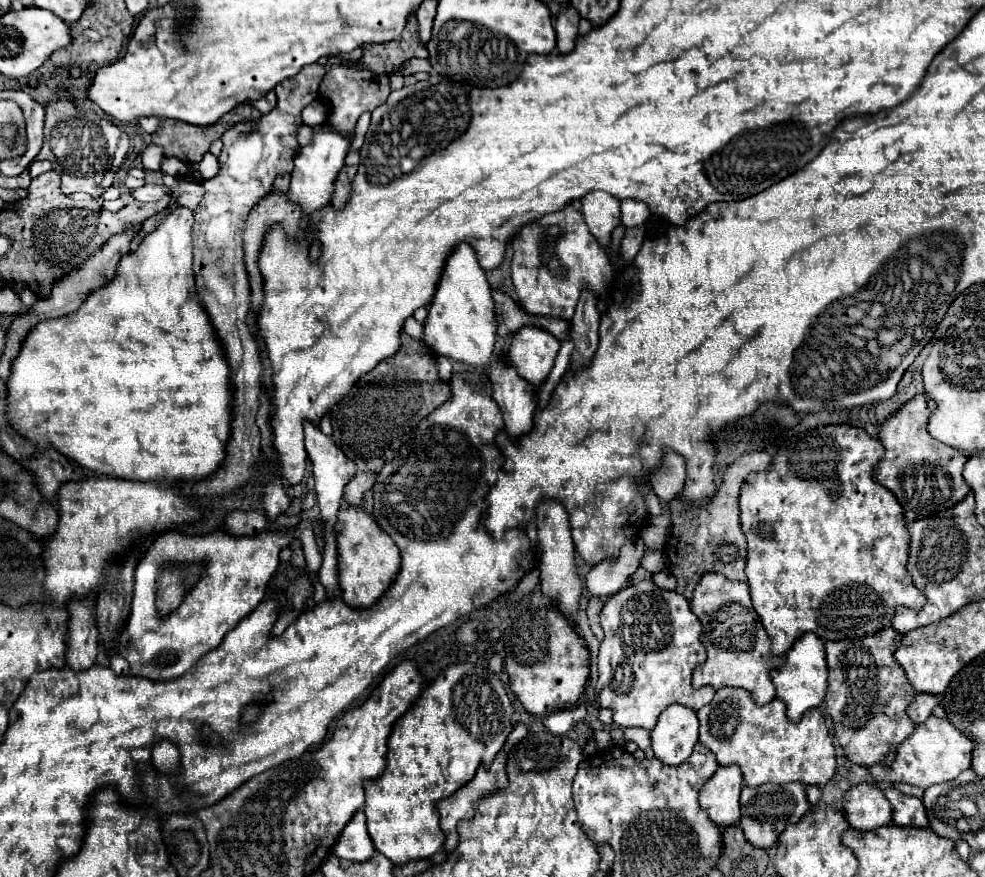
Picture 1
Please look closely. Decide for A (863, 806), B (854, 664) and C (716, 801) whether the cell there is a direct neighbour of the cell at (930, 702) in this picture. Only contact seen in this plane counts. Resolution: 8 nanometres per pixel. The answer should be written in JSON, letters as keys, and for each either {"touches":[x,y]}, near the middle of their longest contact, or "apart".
{"A":"apart","B":{"touches":[907,713]},"C":"apart"}

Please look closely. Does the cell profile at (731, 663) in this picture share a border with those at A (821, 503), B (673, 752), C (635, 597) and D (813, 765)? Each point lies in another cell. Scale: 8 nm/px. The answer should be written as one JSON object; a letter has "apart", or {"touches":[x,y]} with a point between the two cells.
{"A":{"touches":[760,620]},"B":"apart","C":{"touches":[705,651]},"D":{"touches":[748,693]}}

